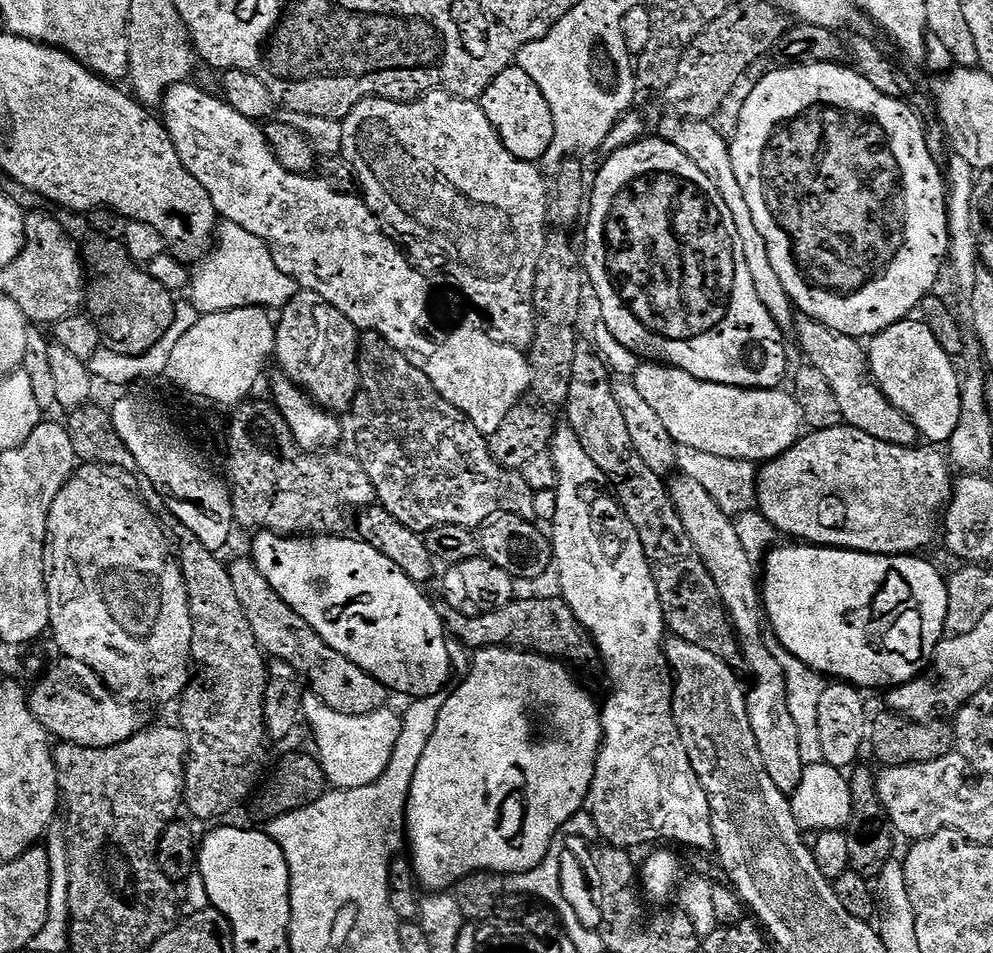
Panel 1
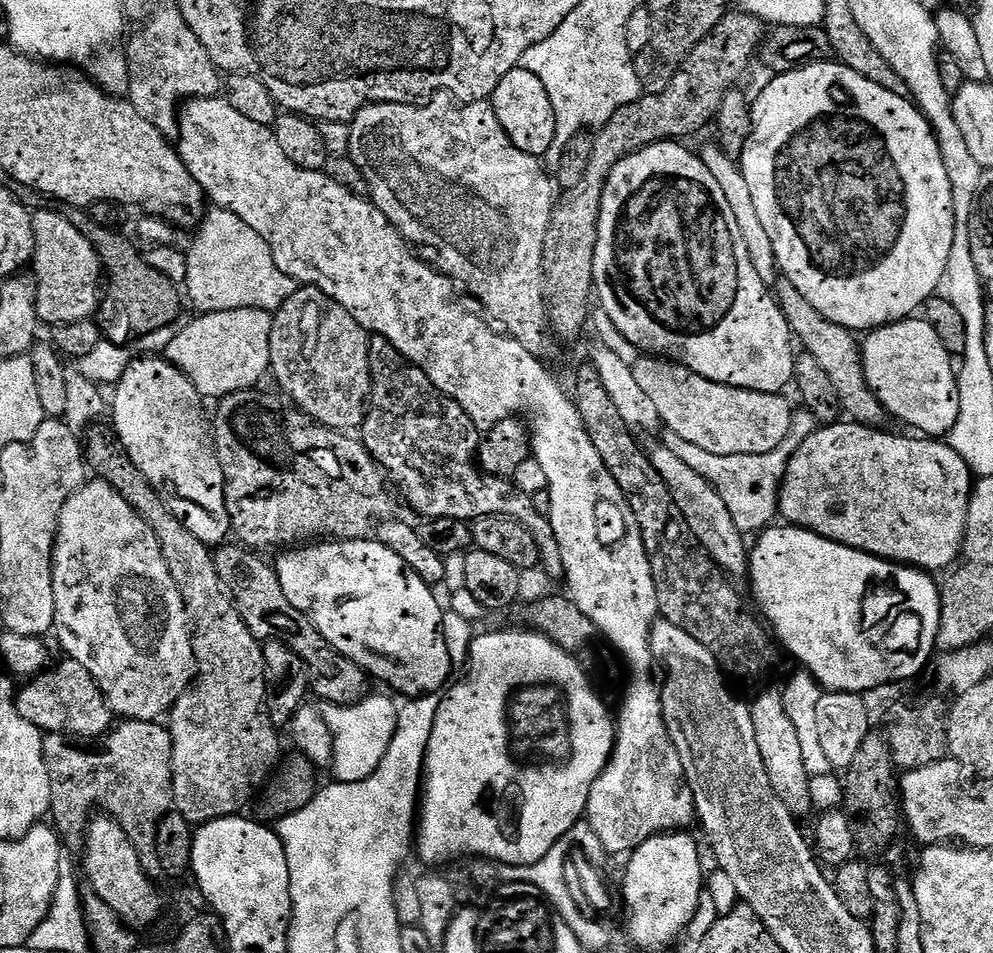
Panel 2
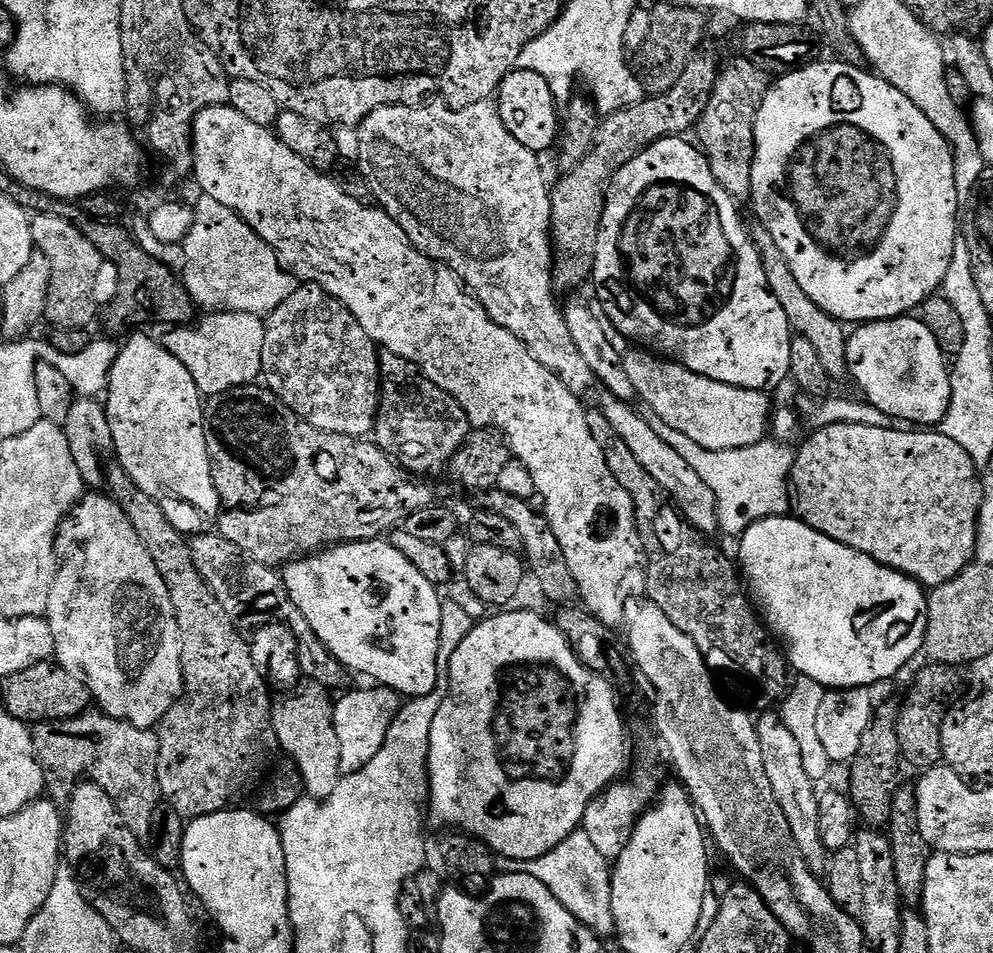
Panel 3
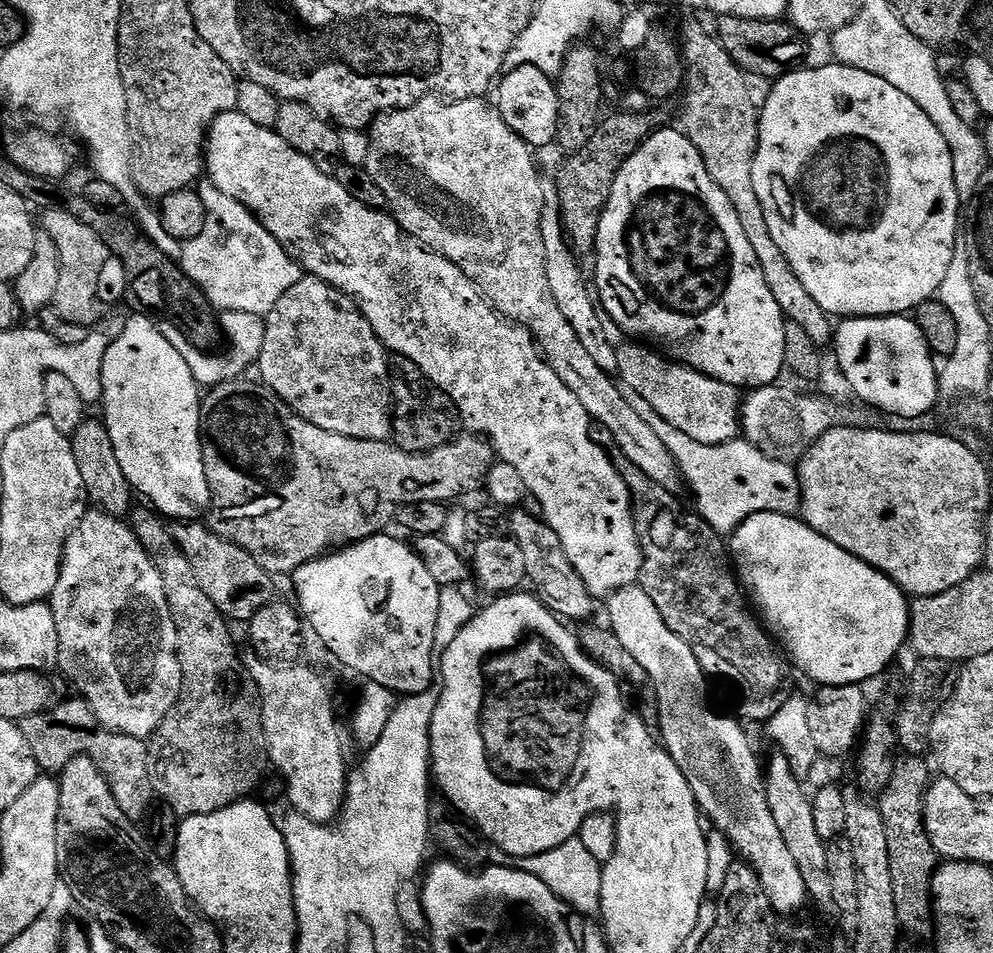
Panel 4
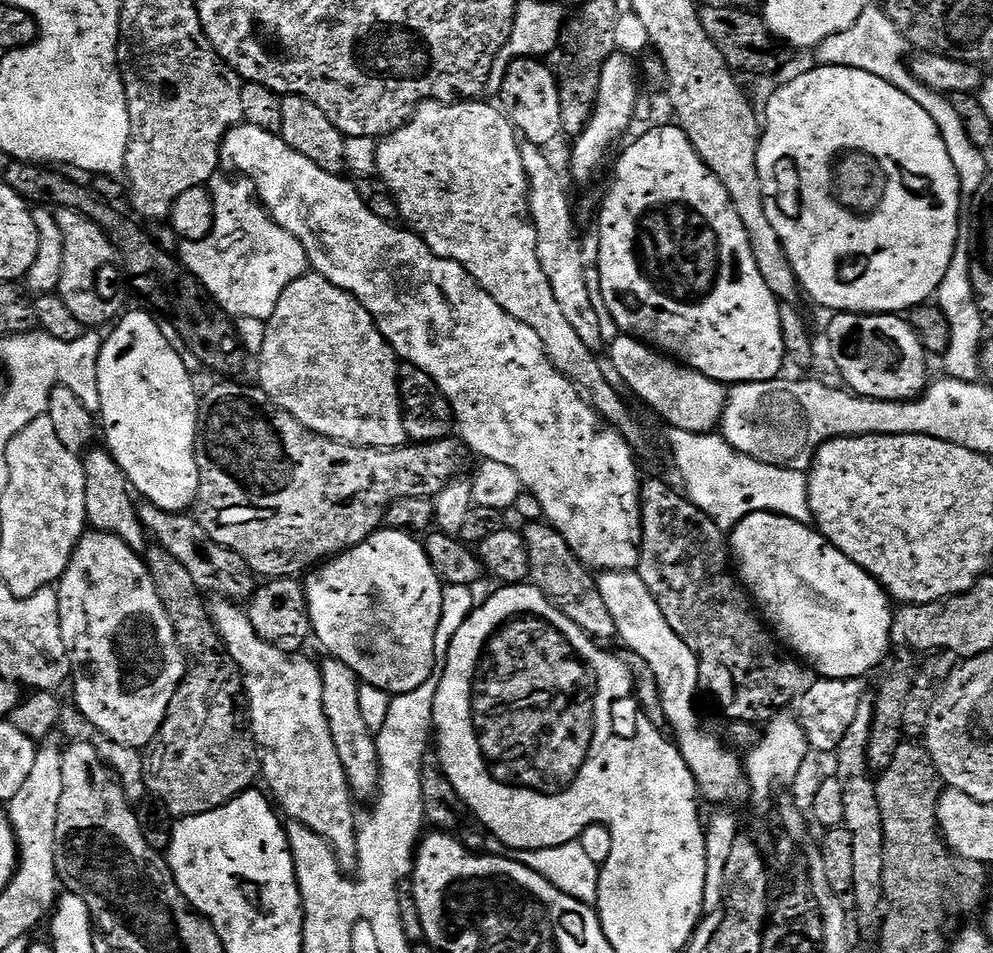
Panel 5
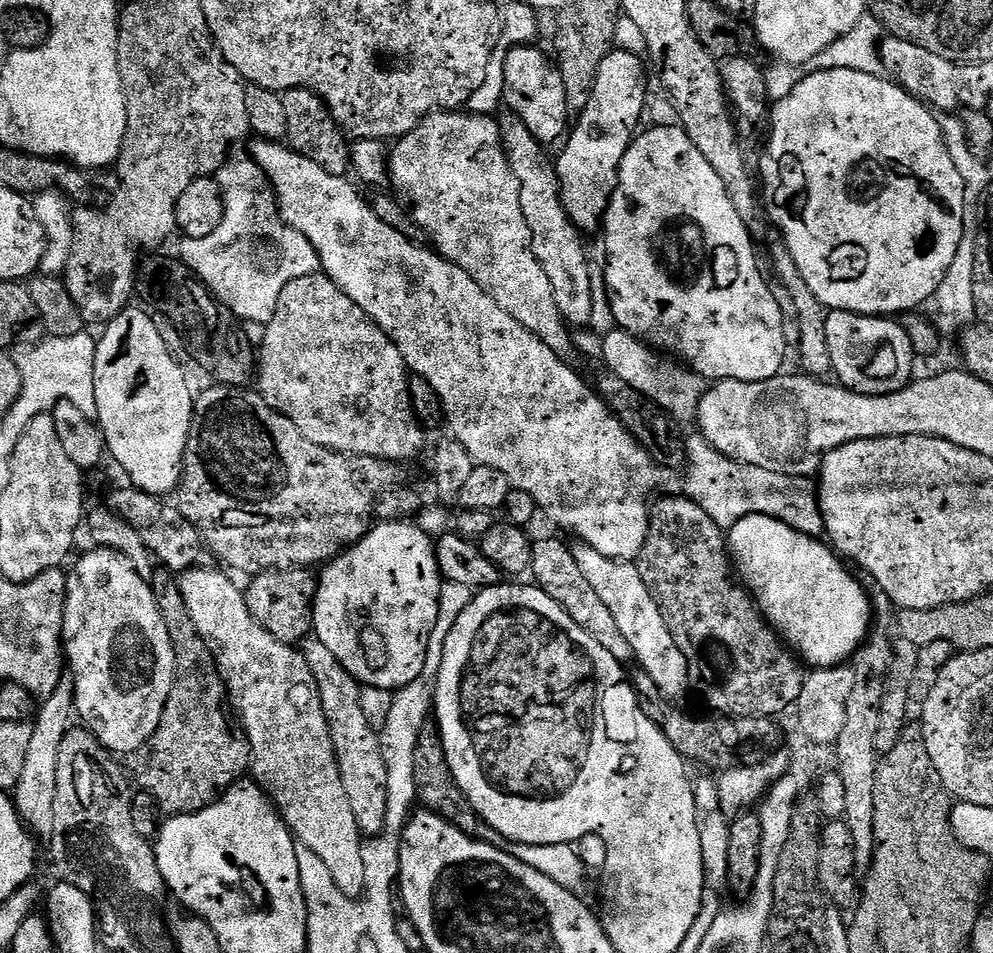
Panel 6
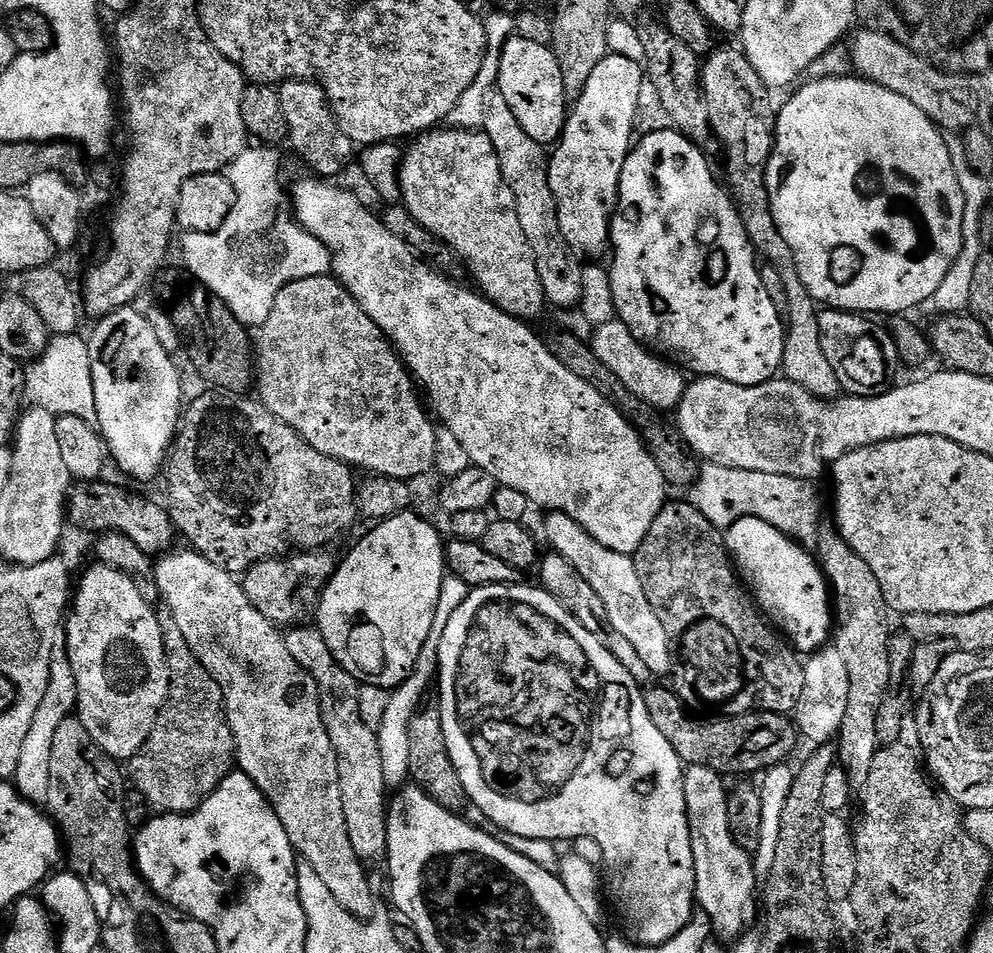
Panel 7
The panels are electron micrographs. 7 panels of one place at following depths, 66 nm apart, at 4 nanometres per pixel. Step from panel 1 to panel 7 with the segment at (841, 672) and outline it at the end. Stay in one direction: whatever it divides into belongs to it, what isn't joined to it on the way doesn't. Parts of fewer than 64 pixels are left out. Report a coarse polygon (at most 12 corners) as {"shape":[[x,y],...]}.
{"shape":[[752,516],[727,528],[735,567],[781,633],[829,643],[817,557]]}

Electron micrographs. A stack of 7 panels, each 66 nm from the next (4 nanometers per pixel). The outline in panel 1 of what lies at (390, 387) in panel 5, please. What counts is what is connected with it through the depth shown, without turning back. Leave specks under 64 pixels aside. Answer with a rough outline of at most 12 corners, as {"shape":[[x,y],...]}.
{"shape":[[300,290],[275,321],[274,360],[311,400],[347,413],[361,333]]}

